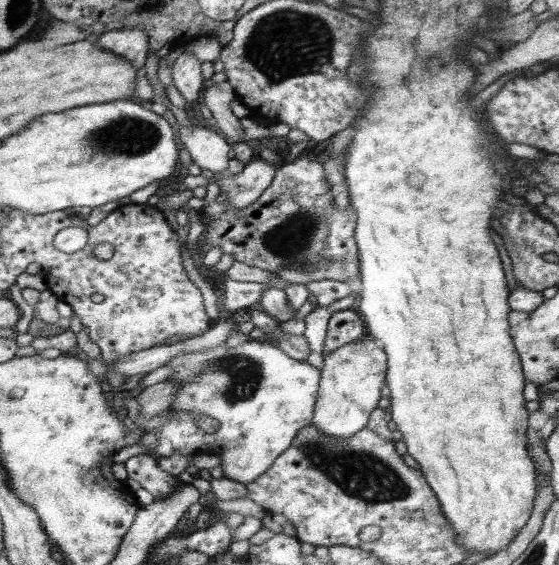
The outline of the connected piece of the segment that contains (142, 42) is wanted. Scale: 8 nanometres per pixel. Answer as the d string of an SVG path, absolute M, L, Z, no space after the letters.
M116 29L99 35L96 45L125 57L136 69L142 68L149 55L147 34L140 29Z

